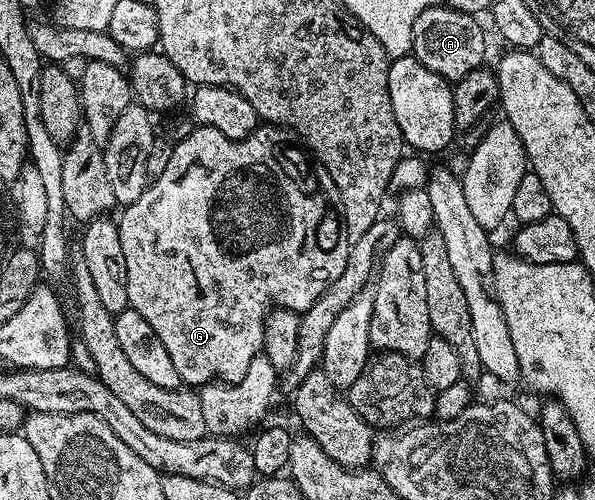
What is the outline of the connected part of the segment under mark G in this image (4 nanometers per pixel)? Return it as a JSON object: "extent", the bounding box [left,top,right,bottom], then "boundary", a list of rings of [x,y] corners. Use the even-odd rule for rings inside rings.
{"extent":[117,123,349,387],"boundary":[[[260,123],[248,137],[240,141],[229,139],[225,135],[221,135],[221,131],[217,131],[208,125],[195,127],[187,138],[174,142],[171,158],[169,164],[165,167],[165,171],[161,171],[161,175],[148,184],[147,189],[141,195],[141,199],[137,199],[133,204],[126,206],[120,212],[123,214],[117,217],[119,234],[121,235],[121,251],[125,255],[125,283],[129,291],[127,304],[137,311],[137,315],[142,315],[149,322],[149,327],[153,327],[153,331],[157,331],[157,339],[161,339],[165,351],[169,351],[169,356],[177,367],[179,380],[184,386],[198,387],[216,379],[232,383],[242,379],[245,371],[249,371],[249,363],[254,357],[260,356],[261,350],[264,348],[264,321],[272,306],[278,307],[280,310],[291,310],[301,315],[309,307],[313,307],[313,303],[317,303],[319,296],[331,286],[333,279],[337,279],[337,275],[341,275],[341,271],[345,271],[349,241],[345,236],[342,220],[335,225],[335,239],[325,235],[327,225],[323,227],[323,233],[321,233],[323,249],[307,249],[309,239],[305,239],[305,249],[301,249],[303,239],[295,233],[285,233],[285,223],[279,223],[279,221],[283,221],[279,217],[283,217],[283,213],[289,211],[287,207],[295,199],[295,193],[299,189],[303,189],[303,191],[309,189],[307,183],[305,185],[301,183],[299,173],[287,177],[287,175],[281,175],[275,167],[267,167],[267,161],[269,161],[267,149],[273,141],[277,141],[275,137],[279,137],[277,133],[280,131],[285,139],[293,136],[291,130],[282,125],[266,123]]]}

